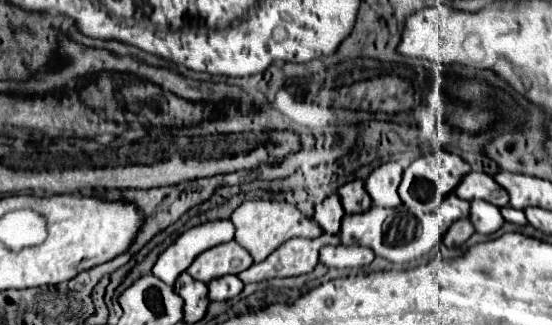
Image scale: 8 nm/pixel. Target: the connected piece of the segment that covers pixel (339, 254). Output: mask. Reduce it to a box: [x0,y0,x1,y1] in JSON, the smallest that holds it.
[319,247,375,269]

